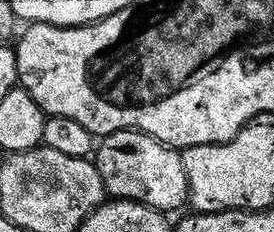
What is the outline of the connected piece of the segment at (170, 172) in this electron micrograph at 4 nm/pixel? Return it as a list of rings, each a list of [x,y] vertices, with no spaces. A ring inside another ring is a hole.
[[[131,128],[111,132],[99,141],[94,152],[94,163],[109,197],[133,200],[165,214],[172,214],[175,208],[183,209],[188,203],[186,170],[182,170],[179,151],[144,132]]]

